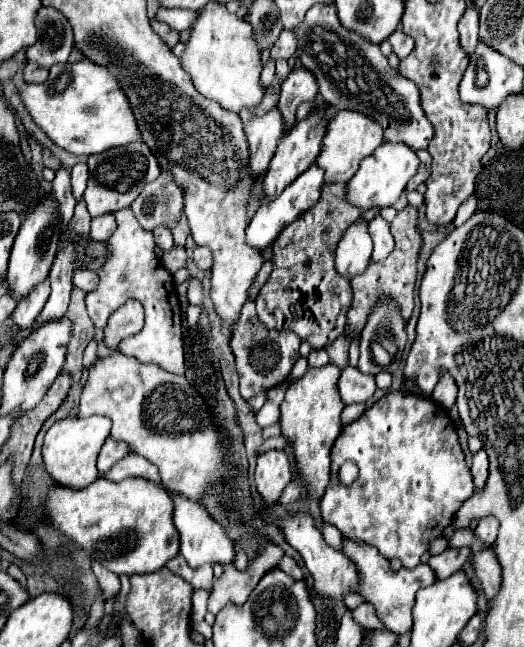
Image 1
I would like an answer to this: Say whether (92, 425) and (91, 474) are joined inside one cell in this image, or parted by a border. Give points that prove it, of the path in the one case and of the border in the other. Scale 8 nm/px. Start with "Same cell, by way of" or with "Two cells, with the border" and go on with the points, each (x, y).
Same cell, by way of (91, 450)

